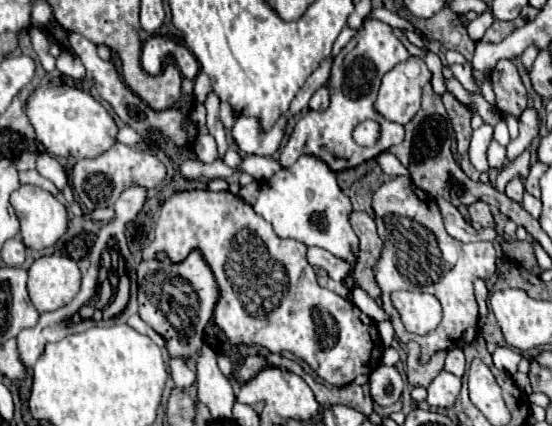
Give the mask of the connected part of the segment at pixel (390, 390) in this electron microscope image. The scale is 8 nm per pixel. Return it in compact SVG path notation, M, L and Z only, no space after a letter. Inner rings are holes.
M378 366L370 374L370 394L380 406L394 404L404 390L404 380L394 366Z

